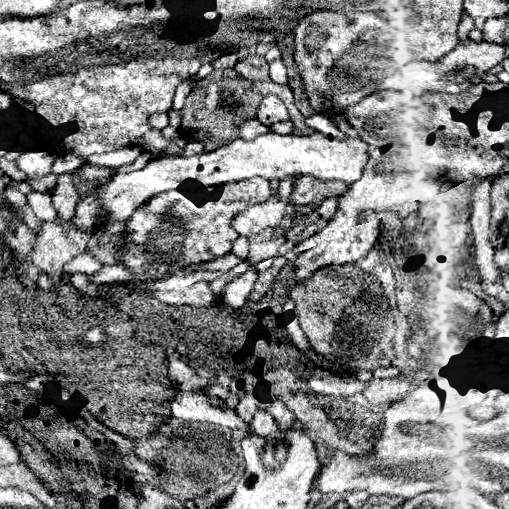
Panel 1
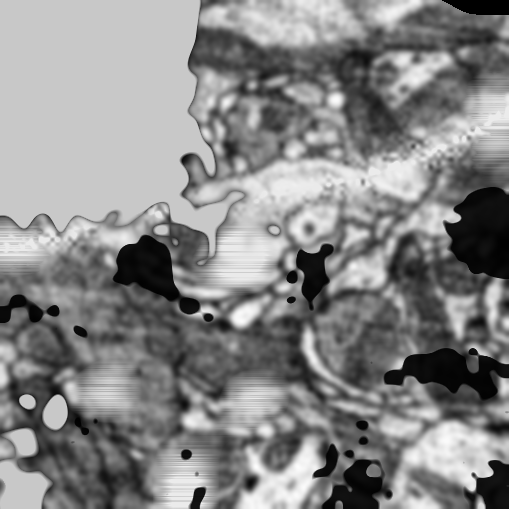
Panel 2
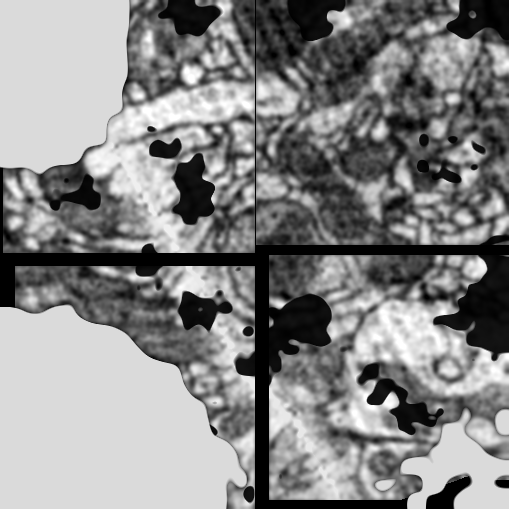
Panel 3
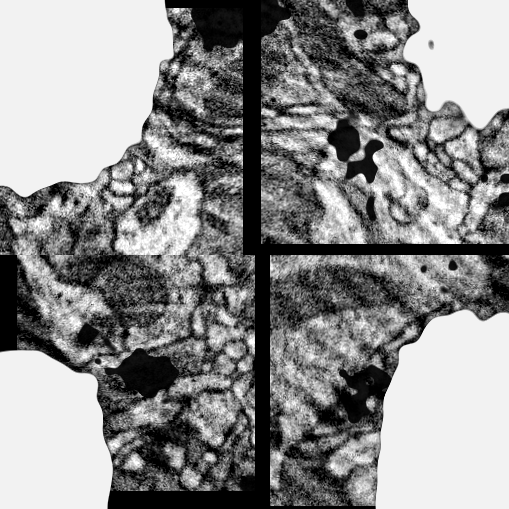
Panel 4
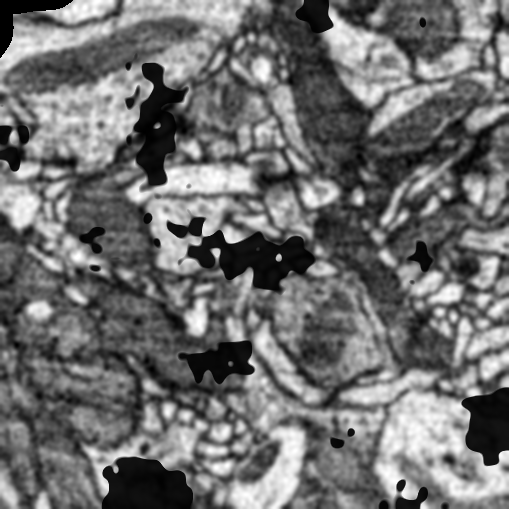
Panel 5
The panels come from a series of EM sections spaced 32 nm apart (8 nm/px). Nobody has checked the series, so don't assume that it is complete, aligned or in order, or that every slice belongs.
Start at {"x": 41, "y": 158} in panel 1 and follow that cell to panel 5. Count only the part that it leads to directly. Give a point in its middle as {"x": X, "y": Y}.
{"x": 25, "y": 170}

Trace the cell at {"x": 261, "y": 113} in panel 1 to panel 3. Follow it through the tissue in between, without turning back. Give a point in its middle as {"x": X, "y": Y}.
{"x": 218, "y": 56}

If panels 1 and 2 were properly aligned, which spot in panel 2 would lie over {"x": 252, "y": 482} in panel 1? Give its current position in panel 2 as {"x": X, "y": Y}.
{"x": 251, "y": 484}

